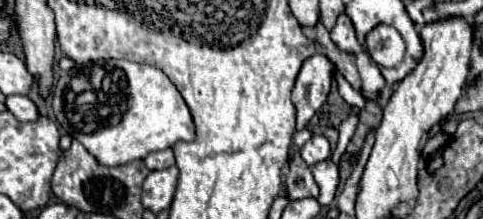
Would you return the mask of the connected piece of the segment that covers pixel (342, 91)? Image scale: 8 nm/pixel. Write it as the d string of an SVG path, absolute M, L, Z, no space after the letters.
M337 70L335 71L335 79L337 81L339 95L348 104L356 106L362 110L366 105L366 100L360 92L354 90Z

